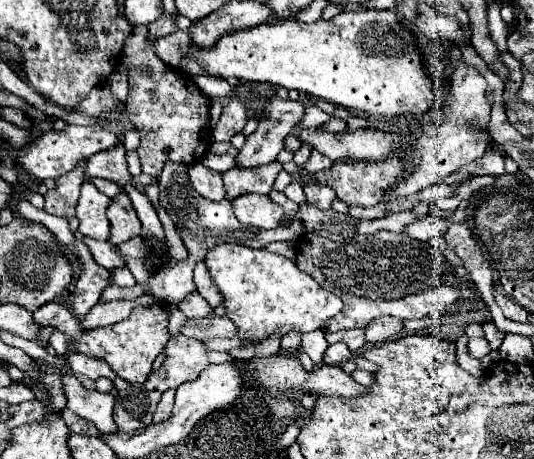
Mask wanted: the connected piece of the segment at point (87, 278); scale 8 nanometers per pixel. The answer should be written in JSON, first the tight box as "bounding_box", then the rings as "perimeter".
{"bounding_box":[67,240,113,318],"perimeter":[[[75,240],[75,244],[67,246],[67,248],[73,254],[77,254],[81,258],[81,262],[83,262],[83,272],[81,272],[81,276],[77,280],[75,292],[69,298],[73,314],[77,318],[81,318],[99,302],[99,296],[101,296],[103,288],[107,288],[113,282],[113,274],[111,274],[111,270],[105,270],[103,266],[99,266],[93,260],[89,248],[81,240]]]}

